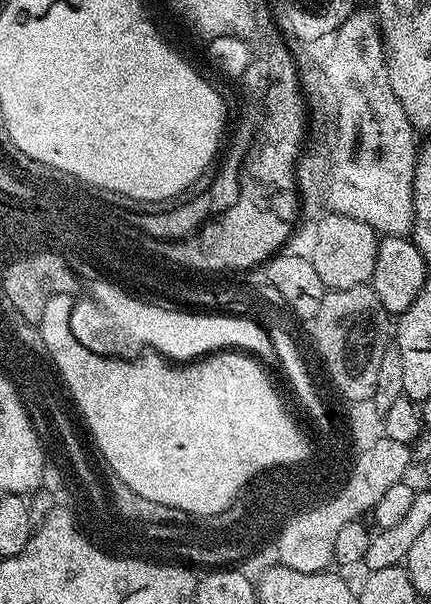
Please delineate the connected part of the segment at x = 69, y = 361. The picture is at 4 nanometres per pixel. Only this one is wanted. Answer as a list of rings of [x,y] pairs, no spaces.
[[[63,298],[51,300],[48,303],[47,313],[42,314],[40,321],[44,331],[46,350],[51,353],[53,363],[56,364],[65,380],[72,380],[74,398],[82,405],[82,408],[92,408],[92,412],[96,412],[96,416],[92,416],[90,422],[90,430],[97,436],[98,446],[106,454],[106,459],[113,468],[114,474],[118,474],[118,478],[122,478],[122,482],[126,482],[130,486],[130,490],[142,494],[142,498],[162,502],[162,506],[174,506],[178,510],[190,508],[194,515],[202,516],[213,512],[215,508],[223,507],[232,496],[232,492],[238,490],[240,480],[244,480],[244,476],[254,474],[256,468],[271,466],[272,460],[302,458],[300,436],[296,436],[297,429],[292,428],[292,424],[288,424],[288,416],[284,416],[284,412],[280,412],[280,405],[276,405],[276,397],[272,397],[271,389],[265,383],[265,379],[261,377],[262,373],[254,370],[247,362],[242,362],[240,356],[219,356],[216,360],[208,360],[208,364],[196,364],[193,368],[168,368],[162,362],[162,358],[146,358],[139,360],[137,364],[99,360],[97,356],[92,356],[86,351],[86,346],[79,344],[70,335],[72,325],[70,305]]]

